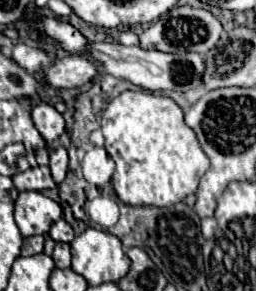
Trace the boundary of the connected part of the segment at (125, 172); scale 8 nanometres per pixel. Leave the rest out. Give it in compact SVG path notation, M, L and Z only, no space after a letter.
M131 90L119 94L103 110L101 132L105 150L115 162L113 190L127 206L173 206L195 194L199 178L207 172L207 156L169 96Z

